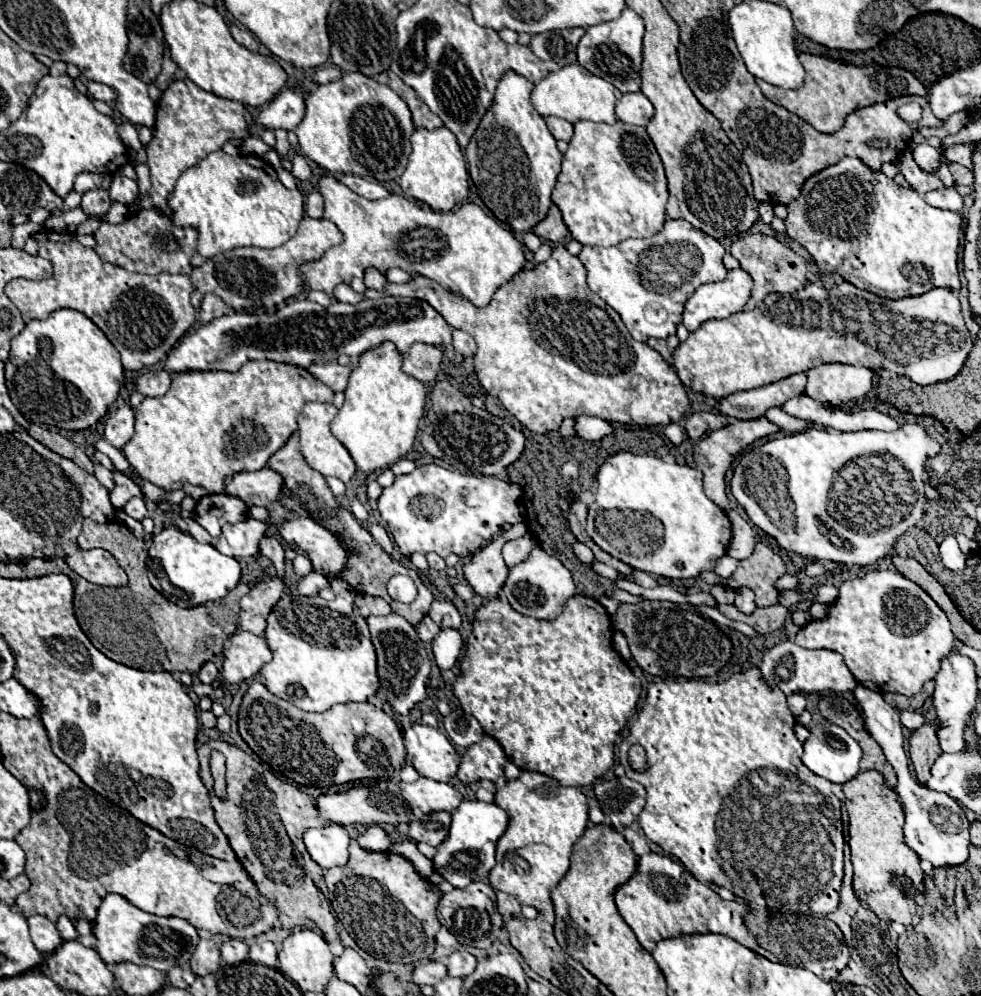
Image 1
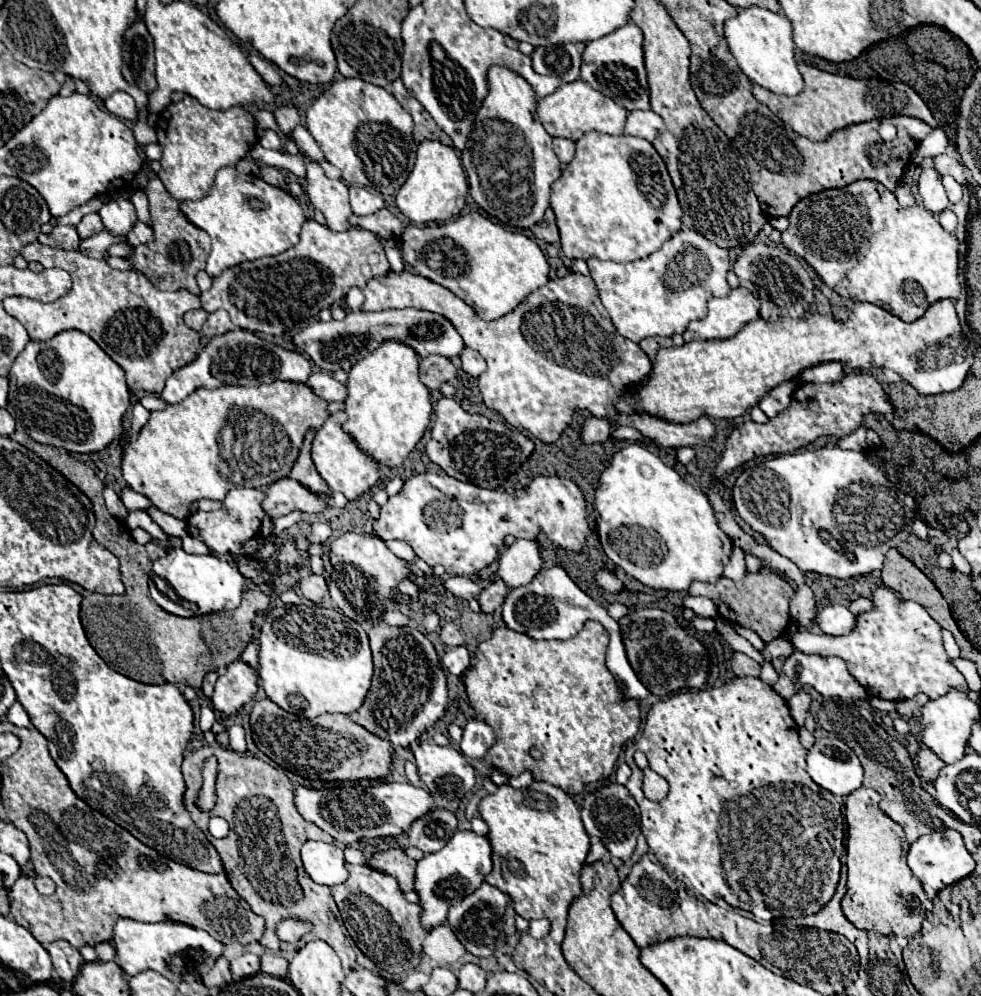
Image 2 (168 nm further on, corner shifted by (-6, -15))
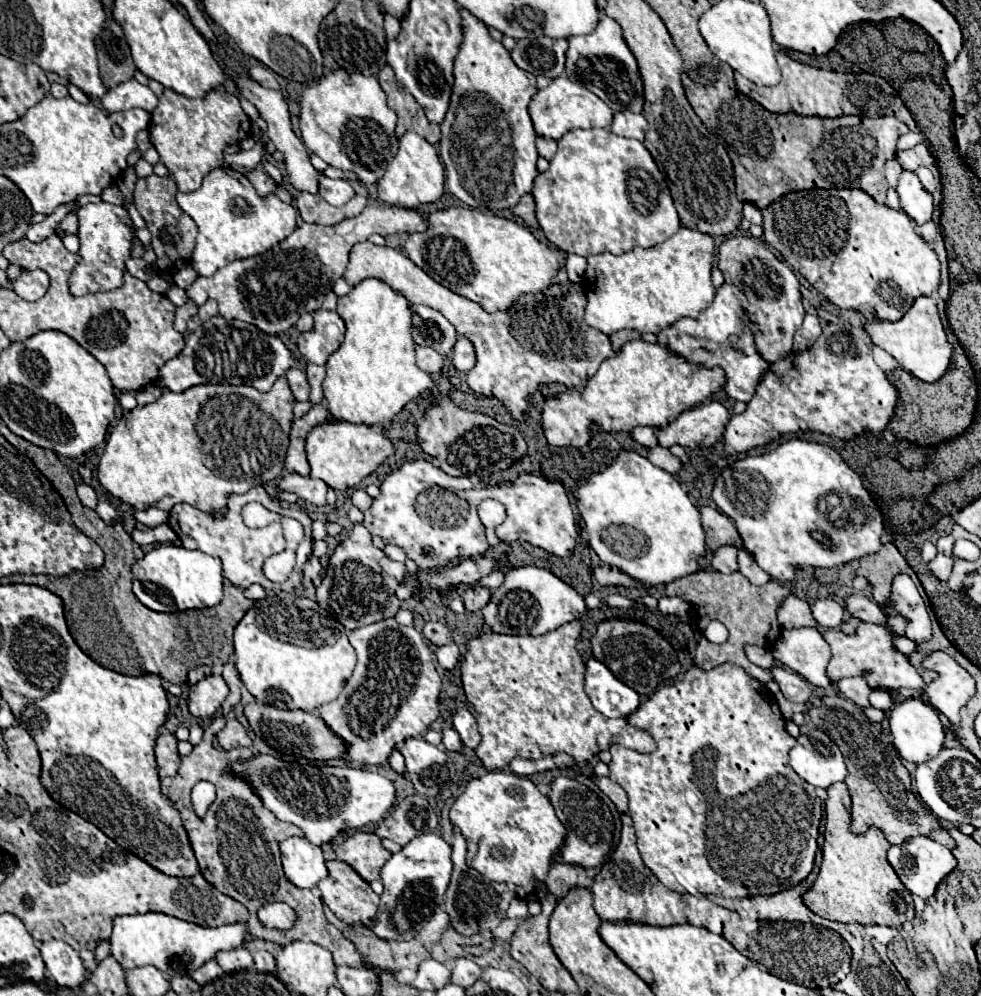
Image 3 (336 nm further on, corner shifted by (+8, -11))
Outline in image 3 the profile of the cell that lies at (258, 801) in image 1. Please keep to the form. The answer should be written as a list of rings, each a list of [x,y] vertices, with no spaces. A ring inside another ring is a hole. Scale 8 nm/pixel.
[[[202,740],[198,746],[194,746],[194,750],[188,756],[182,758],[178,774],[162,780],[164,794],[174,802],[182,816],[202,876],[218,892],[242,902],[250,914],[256,914],[256,910],[268,902],[284,902],[296,912],[296,922],[290,930],[270,930],[264,928],[264,924],[260,922],[248,922],[248,928],[254,938],[270,940],[276,944],[308,940],[328,948],[334,954],[336,966],[364,966],[364,958],[356,950],[356,946],[350,940],[346,940],[344,934],[324,918],[320,896],[314,896],[310,890],[296,888],[284,876],[278,844],[280,840],[286,840],[290,836],[302,836],[300,828],[276,820],[276,816],[272,816],[272,812],[268,812],[260,804],[260,798],[252,792],[252,788],[248,788],[248,784],[244,784],[244,780],[236,780],[236,776],[228,776],[228,772],[224,772],[224,768],[232,764],[232,760],[244,760],[248,756],[254,756],[250,748],[222,750],[214,748],[212,742]],[[198,780],[210,780],[216,786],[216,800],[210,804],[204,818],[198,818],[196,812],[192,812],[190,802],[192,786]]]

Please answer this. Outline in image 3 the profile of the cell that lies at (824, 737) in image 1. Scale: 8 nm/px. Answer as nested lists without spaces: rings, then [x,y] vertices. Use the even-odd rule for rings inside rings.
[[[818,728],[798,736],[798,744],[790,750],[790,764],[800,778],[820,788],[828,788],[848,774],[842,752]]]

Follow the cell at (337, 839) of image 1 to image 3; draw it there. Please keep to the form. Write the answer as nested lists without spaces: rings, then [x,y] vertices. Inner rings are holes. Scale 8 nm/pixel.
[[[288,838],[280,844],[286,878],[298,888],[314,888],[328,876],[320,846],[304,838]]]

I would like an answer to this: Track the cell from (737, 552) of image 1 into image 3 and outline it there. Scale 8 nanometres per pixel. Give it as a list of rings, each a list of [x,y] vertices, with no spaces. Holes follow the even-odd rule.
[[[738,550],[738,566],[740,572],[752,582],[752,584],[766,584],[770,580],[770,576],[752,560],[752,556],[746,550]]]

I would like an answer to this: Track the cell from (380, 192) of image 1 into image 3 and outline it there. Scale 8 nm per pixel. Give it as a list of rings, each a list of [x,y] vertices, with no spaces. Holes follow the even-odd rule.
[[[320,176],[318,192],[332,206],[346,204],[354,196],[354,190],[352,190],[352,186],[350,186],[348,180],[332,180],[328,176]]]

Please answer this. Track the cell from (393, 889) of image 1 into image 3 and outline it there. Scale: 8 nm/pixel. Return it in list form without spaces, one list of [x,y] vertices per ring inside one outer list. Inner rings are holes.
[[[330,860],[326,862],[328,868],[328,878],[320,880],[318,888],[320,888],[320,896],[322,902],[346,924],[350,924],[352,928],[362,928],[372,924],[374,916],[376,916],[376,908],[380,902],[380,896],[372,892],[372,888],[368,886],[366,880],[362,880],[348,864],[340,862],[340,860]]]

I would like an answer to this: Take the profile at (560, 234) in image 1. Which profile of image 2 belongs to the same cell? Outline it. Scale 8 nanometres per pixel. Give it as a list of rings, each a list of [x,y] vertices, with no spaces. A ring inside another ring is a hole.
[[[548,208],[546,210],[546,216],[542,220],[542,224],[538,222],[534,228],[532,228],[532,234],[542,240],[542,242],[548,242],[548,244],[556,244],[560,242],[560,232],[558,232],[558,226],[556,226],[556,218],[554,218],[554,212]]]

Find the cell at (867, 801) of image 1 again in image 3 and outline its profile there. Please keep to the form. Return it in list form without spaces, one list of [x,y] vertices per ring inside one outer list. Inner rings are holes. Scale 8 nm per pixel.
[[[844,782],[828,788],[826,798],[826,826],[822,864],[812,888],[802,896],[802,902],[818,916],[836,922],[882,924],[900,928],[914,918],[914,904],[910,892],[900,884],[894,868],[886,860],[890,842],[880,828],[870,828],[866,834],[856,836],[850,832],[850,794]]]

